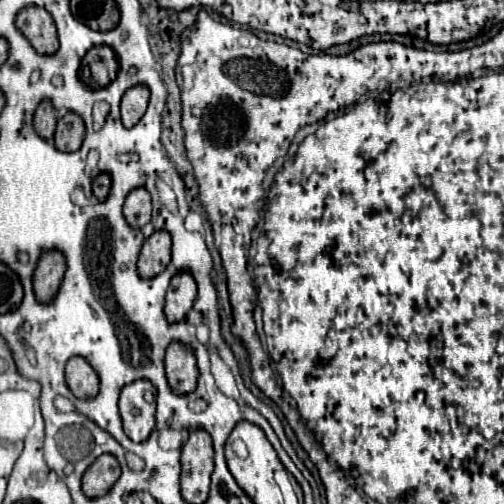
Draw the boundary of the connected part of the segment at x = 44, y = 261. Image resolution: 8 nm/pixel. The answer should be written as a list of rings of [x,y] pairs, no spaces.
[[[45,252],[39,258],[35,276],[33,276],[33,290],[37,296],[37,302],[47,304],[55,298],[61,280],[65,274],[65,258],[61,252]]]

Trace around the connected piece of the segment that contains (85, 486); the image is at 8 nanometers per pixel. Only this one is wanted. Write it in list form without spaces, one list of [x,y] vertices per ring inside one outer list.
[[[103,454],[99,456],[83,474],[81,490],[87,498],[99,498],[111,490],[121,474],[121,466],[115,456]]]

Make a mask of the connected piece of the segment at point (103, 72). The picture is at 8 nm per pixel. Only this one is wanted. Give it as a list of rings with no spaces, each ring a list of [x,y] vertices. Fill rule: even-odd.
[[[95,46],[81,60],[79,80],[91,90],[99,90],[117,78],[117,70],[119,70],[119,64],[117,64],[115,52],[109,46]],[[85,68],[89,70],[89,78],[81,78],[85,76]]]

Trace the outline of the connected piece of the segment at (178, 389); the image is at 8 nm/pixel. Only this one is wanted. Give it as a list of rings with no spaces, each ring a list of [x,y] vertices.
[[[173,342],[165,354],[165,376],[175,394],[189,394],[197,386],[197,364],[193,352],[183,344]]]

